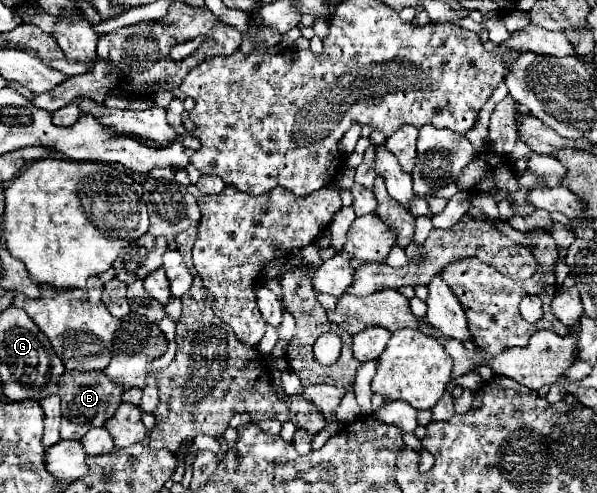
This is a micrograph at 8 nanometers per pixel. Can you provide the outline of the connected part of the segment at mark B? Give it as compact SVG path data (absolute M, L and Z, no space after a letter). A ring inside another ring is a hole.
M65 371L63 379L59 383L59 395L61 395L61 439L81 439L89 429L103 427L107 419L113 417L117 405L121 403L123 387L109 381L103 371L89 371L89 373L73 373Z

